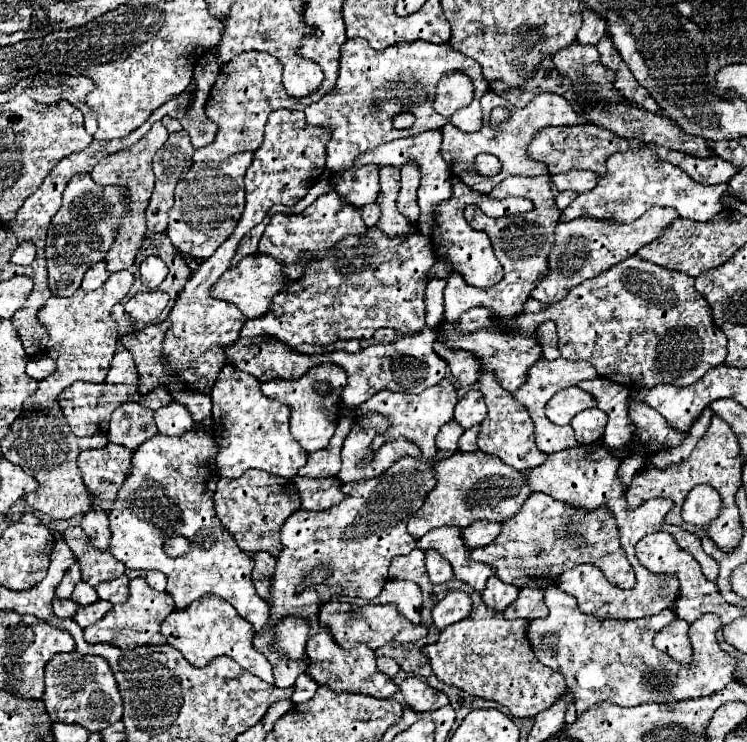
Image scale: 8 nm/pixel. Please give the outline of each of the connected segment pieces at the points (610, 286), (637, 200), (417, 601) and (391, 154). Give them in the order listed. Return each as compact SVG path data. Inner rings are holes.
M638 255L620 261L620 265L600 273L600 277L580 283L556 305L544 307L536 299L526 299L522 311L510 319L504 329L529 336L549 319L556 321L558 349L562 357L572 361L584 359L596 367L598 375L620 385L630 385L630 389L656 387L660 383L692 385L706 371L714 369L726 359L726 337L714 325L708 301L694 289L694 279L686 273L668 271L660 265L640 259Z
M630 147L626 153L614 153L608 161L608 173L598 181L598 185L578 195L560 215L560 221L572 221L586 213L594 213L596 219L628 223L642 217L652 205L674 207L680 217L692 217L692 221L710 221L716 213L726 209L724 195L730 193L728 185L700 185L692 181L684 171L670 165L668 161L660 161L660 157L652 149Z
M390 579L386 583L386 587L382 589L380 597L376 599L365 600L359 597L351 598L347 596L335 596L340 602L347 602L352 605L363 606L366 604L378 605L378 603L396 603L400 613L412 621L414 625L422 625L420 623L420 607L422 607L422 593L420 587L412 581L394 581Z
M436 131L436 133L422 133L422 135L412 135L412 137L406 137L406 139L396 139L396 141L384 143L384 145L380 145L378 149L374 149L370 153L362 153L354 161L354 167L364 167L368 163L402 167L406 161L416 161L422 176L418 189L418 203L420 203L420 209L422 209L422 215L418 219L418 229L424 235L430 235L430 231L432 231L432 207L438 205L438 201L446 201L452 195L452 185L448 181L450 169L448 169L446 161L440 155L440 145L442 145L442 133L440 131Z

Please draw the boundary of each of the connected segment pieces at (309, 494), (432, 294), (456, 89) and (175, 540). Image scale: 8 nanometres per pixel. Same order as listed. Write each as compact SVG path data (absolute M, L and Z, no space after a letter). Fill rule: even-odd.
M294 477L298 493L302 497L302 507L308 511L324 511L332 505L344 501L344 493L340 491L340 481L336 477L326 479L308 479L308 477Z
M432 279L428 281L426 285L426 291L424 291L424 303L426 303L426 325L430 329L438 327L440 321L442 321L442 315L444 315L444 287L446 287L446 279Z
M452 73L439 81L437 85L434 109L444 115L452 117L456 109L462 109L472 103L472 81L464 73Z
M172 537L164 549L168 549L168 555L178 557L180 553L188 551L188 541L184 541L184 537Z

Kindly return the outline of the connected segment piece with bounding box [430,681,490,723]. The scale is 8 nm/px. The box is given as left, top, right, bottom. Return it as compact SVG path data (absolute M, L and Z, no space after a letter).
M438 681L438 685L430 685L430 687L434 687L436 691L442 691L450 699L450 705L456 711L456 723L460 723L474 709L486 709L486 707L490 707L488 701L482 701L478 697L472 697L472 695L468 695L468 693L464 693L460 689L454 689L450 685L444 685L440 681Z

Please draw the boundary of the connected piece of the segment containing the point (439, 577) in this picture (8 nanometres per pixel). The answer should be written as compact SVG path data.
M434 549L426 551L424 563L426 563L426 571L428 571L430 581L434 581L436 585L442 585L442 583L446 583L452 577L450 563L444 557L440 557L440 553L434 551Z

